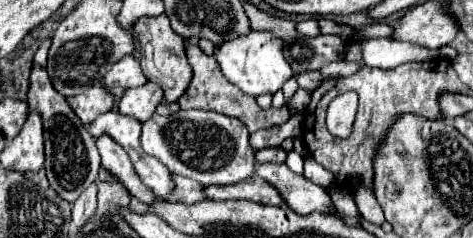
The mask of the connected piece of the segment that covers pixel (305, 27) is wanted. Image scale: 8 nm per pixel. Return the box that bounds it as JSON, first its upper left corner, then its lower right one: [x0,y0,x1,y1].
[295,19,319,37]

